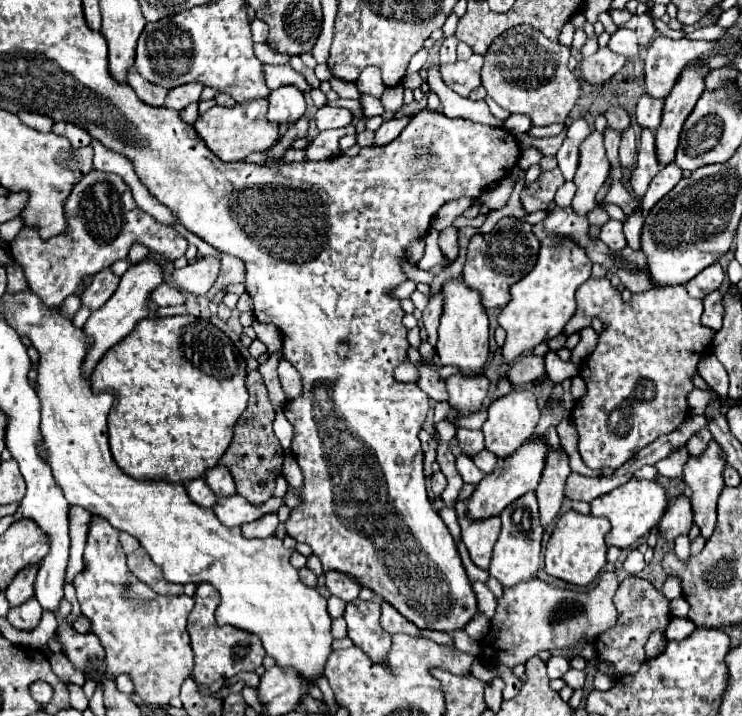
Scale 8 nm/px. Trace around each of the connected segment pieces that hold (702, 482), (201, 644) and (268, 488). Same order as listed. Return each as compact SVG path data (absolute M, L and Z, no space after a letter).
M710 440L700 456L692 456L684 466L684 480L692 488L692 510L694 522L704 538L710 538L716 524L716 500L724 490L722 472L726 462L722 458L722 448L716 440Z
M198 584L198 590L194 594L194 610L188 616L188 634L190 634L190 646L194 650L194 680L198 684L198 690L202 694L216 694L228 678L234 674L246 670L254 672L262 666L262 660L266 656L262 642L258 636L234 628L234 626L218 626L214 620L214 612L220 604L220 594L210 584Z
M252 370L246 376L246 386L250 392L250 400L248 400L248 408L246 412L240 416L236 428L234 428L234 438L230 448L224 452L224 456L220 458L220 464L226 466L236 482L236 492L242 494L246 500L250 500L250 504L260 506L264 504L274 490L274 472L280 468L282 464L282 446L272 430L272 422L274 422L274 408L270 404L268 398L268 390L264 386L264 380L260 376L258 370Z

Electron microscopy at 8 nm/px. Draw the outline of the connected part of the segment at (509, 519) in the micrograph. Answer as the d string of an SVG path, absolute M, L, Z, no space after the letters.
M528 492L510 504L502 514L502 530L494 546L494 556L490 564L490 576L494 576L504 588L512 588L524 580L532 580L540 568L540 550L542 550L542 524L538 520L536 494Z

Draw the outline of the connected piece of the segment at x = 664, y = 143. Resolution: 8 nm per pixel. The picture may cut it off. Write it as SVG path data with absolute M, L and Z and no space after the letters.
M696 60L694 66L686 66L682 70L680 80L672 88L670 96L664 100L664 116L660 126L656 128L656 158L660 166L668 166L674 162L682 126L704 92L704 76L710 70L700 68L698 62L700 60Z

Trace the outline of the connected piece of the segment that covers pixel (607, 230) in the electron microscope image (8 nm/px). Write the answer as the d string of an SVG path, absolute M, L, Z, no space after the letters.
M608 220L608 222L602 226L600 240L602 240L610 250L614 250L614 252L626 248L626 238L624 238L624 232L622 232L622 222L618 222L618 220Z

